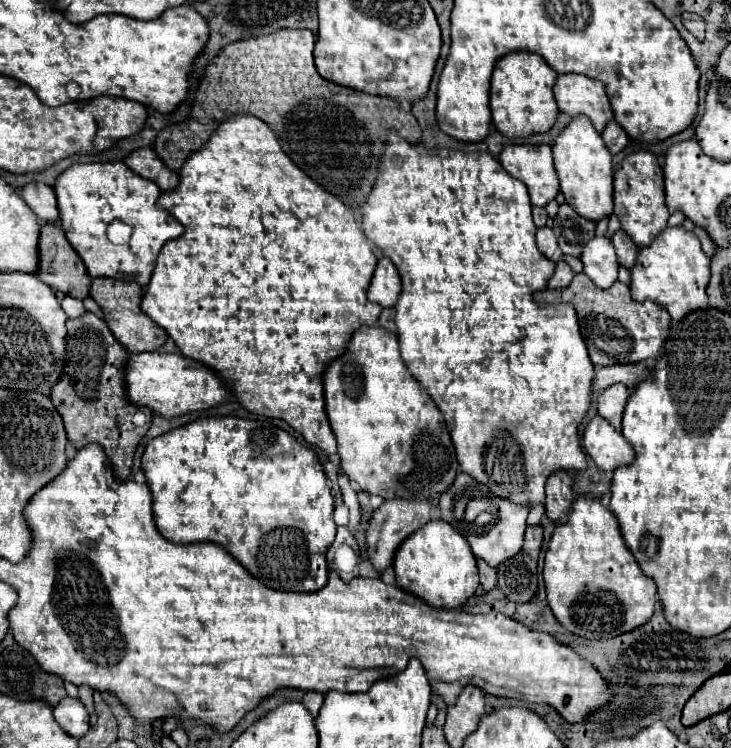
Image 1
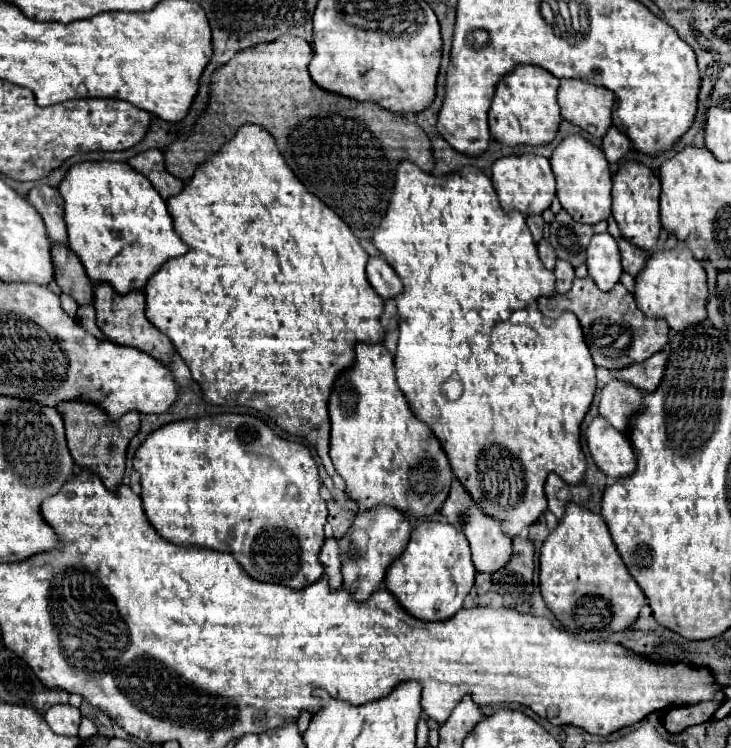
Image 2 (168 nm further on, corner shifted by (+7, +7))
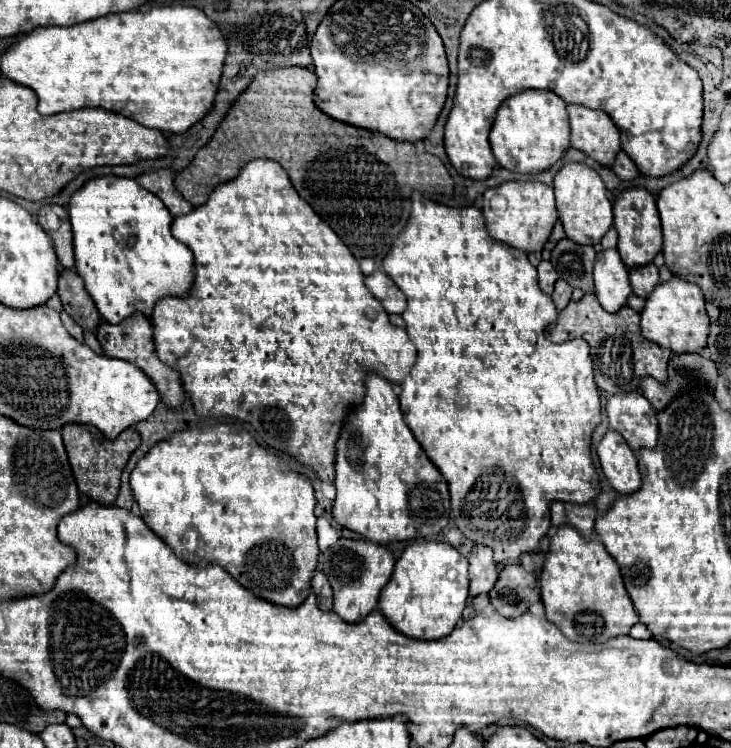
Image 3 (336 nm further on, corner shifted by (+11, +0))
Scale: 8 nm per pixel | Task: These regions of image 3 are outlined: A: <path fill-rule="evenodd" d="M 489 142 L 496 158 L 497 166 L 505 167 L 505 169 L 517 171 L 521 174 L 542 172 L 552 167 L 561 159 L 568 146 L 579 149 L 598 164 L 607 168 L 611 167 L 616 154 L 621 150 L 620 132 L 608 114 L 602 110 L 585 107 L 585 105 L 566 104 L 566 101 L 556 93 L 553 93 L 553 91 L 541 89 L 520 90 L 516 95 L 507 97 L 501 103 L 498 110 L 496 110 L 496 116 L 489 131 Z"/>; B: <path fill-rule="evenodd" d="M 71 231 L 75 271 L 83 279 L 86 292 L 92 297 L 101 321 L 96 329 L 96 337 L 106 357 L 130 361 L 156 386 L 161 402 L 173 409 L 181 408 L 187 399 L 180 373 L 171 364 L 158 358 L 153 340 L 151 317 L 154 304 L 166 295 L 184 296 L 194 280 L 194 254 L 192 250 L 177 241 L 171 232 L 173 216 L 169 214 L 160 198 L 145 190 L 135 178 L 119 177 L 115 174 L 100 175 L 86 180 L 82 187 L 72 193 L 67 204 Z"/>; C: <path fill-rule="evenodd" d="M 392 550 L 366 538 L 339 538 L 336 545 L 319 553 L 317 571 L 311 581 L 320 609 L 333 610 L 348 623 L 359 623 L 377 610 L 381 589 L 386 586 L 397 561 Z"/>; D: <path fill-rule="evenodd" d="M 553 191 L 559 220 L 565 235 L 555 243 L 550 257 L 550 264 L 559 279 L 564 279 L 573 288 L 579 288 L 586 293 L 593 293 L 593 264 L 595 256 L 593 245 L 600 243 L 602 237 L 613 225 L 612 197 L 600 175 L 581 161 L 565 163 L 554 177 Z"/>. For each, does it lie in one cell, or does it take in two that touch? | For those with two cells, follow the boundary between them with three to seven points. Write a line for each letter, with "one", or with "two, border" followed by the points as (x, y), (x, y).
A: two, border (567, 104), (566, 116), (570, 145)
B: two, border (101, 318), (103, 317), (109, 322), (116, 323), (135, 311), (143, 313), (148, 318)
C: two, border (318, 569), (324, 572), (330, 583), (333, 609)
D: two, border (566, 237), (576, 242), (589, 243), (592, 246)

